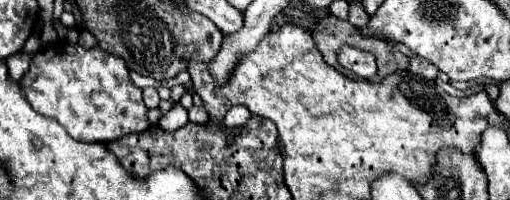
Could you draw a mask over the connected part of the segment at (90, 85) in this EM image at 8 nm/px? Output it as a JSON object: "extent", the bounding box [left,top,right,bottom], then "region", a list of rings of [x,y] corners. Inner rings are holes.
{"extent":[21,43,151,143],"region":[[[63,43],[35,53],[21,85],[31,107],[57,119],[77,141],[109,143],[151,127],[141,89],[131,83],[127,63],[121,55],[103,51],[99,45],[85,49],[79,43]]]}

